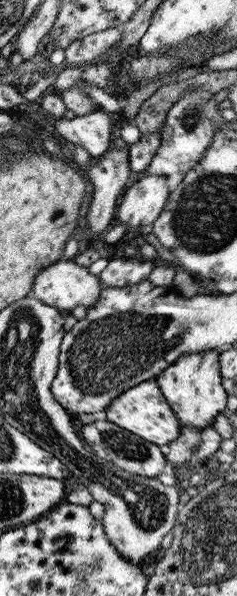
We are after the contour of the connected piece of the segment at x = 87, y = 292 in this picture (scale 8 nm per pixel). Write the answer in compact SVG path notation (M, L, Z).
M62 259L55 265L43 268L36 277L33 297L45 305L58 308L63 313L72 313L76 307L92 308L98 301L104 287L96 276L88 272L88 268L77 265L74 259Z

